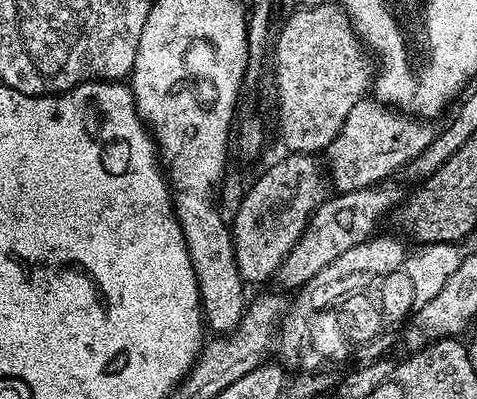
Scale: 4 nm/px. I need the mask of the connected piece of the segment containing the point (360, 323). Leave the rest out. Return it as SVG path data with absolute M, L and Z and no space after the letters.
M381 235L373 236L353 246L350 250L346 250L294 293L295 301L292 299L288 303L277 333L277 352L280 352L284 365L289 364L295 370L301 368L297 371L315 372L329 360L339 362L346 357L349 358L353 346L372 342L383 334L381 306L375 304L373 292L367 292L367 290L378 277L399 270L406 259L407 250L397 239Z

